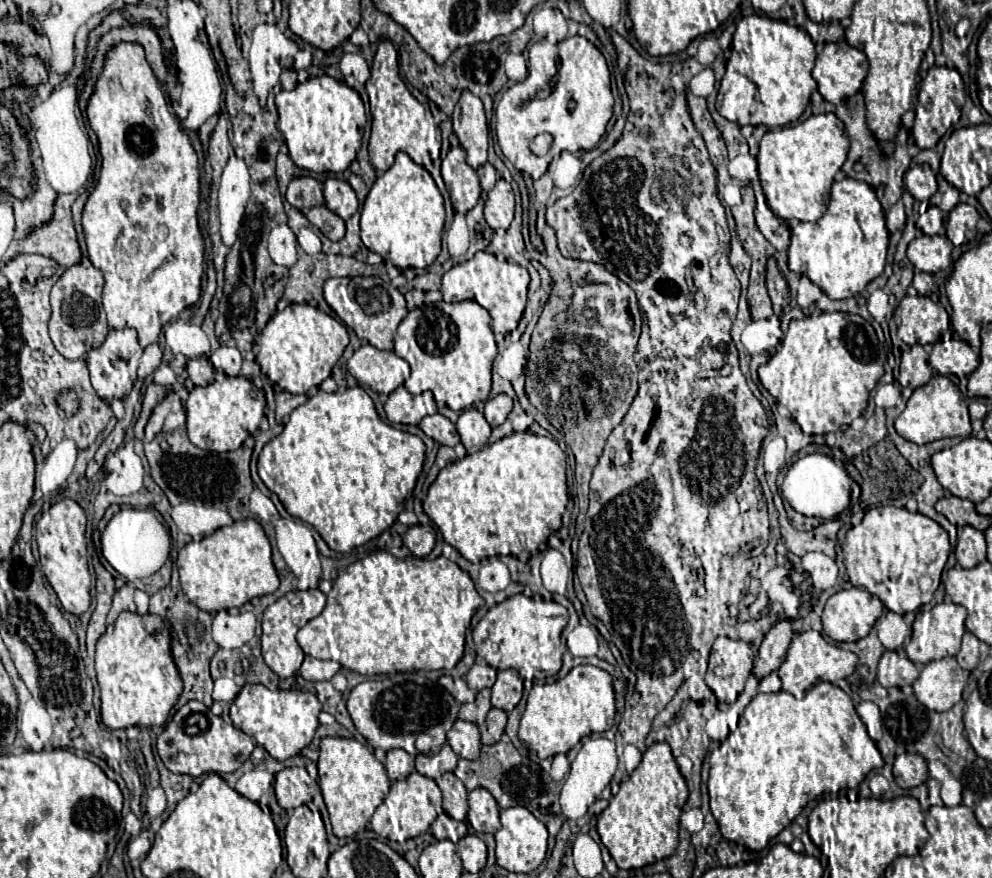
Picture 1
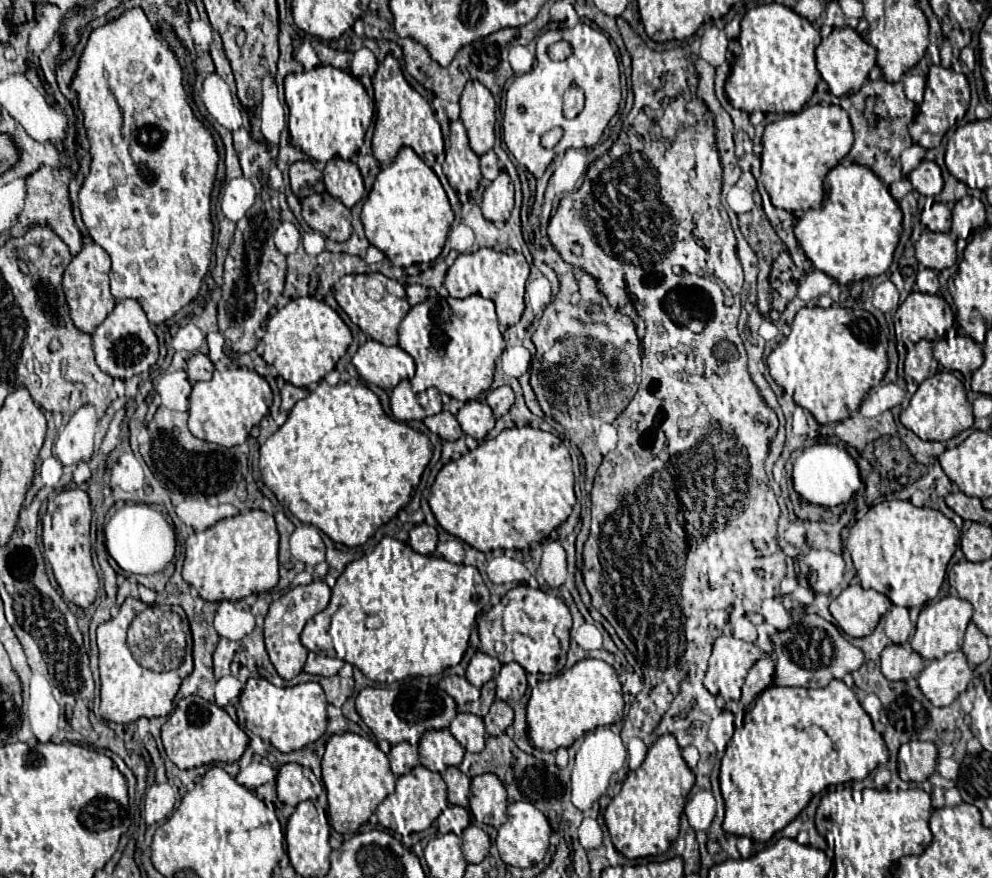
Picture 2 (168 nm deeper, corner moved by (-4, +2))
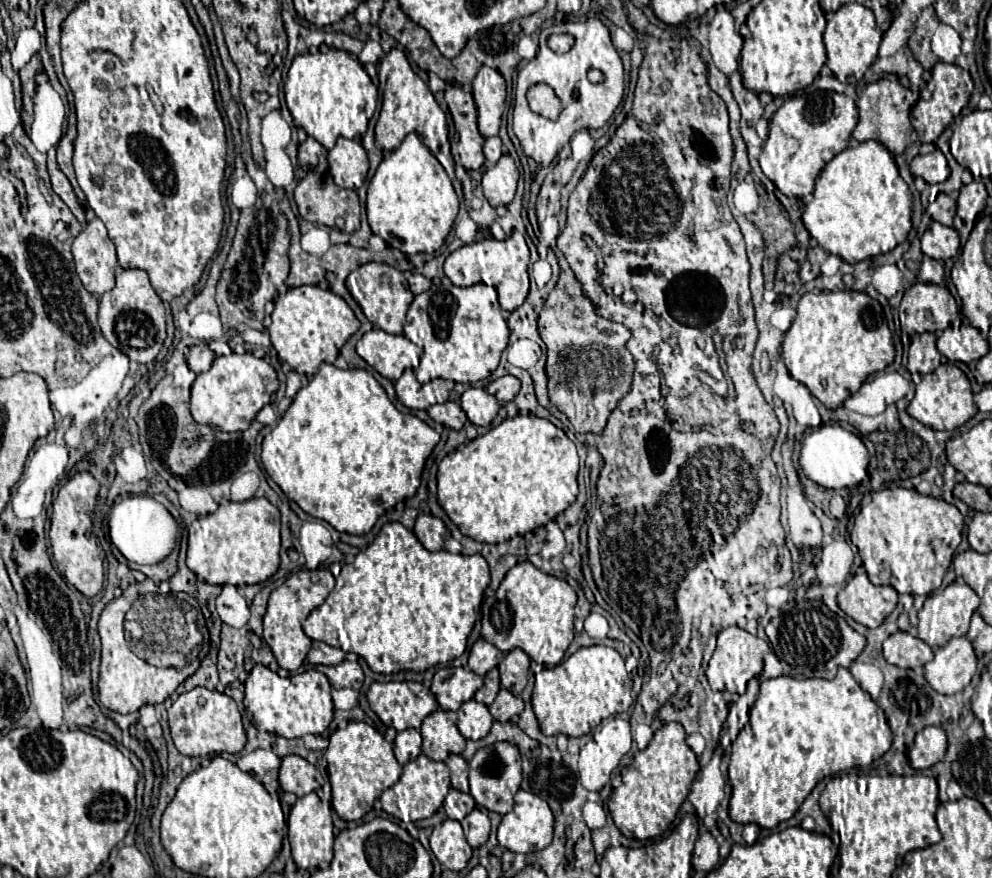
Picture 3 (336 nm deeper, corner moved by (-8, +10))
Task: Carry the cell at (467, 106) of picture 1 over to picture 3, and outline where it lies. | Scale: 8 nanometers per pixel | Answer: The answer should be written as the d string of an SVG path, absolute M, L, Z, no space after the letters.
M482 67L472 81L472 95L478 109L478 131L482 137L498 135L500 119L506 107L506 81L496 69Z

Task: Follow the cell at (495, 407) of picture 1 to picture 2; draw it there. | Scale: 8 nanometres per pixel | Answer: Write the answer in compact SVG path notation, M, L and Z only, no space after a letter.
M498 387L494 391L488 391L486 403L494 411L494 417L498 419L498 417L506 415L510 411L510 407L514 405L514 391L510 387Z

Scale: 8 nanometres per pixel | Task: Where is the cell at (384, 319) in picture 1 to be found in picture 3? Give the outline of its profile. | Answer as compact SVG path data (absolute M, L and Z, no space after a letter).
M368 263L368 265L362 265L356 270L351 272L346 279L346 287L357 301L358 305L362 307L366 319L386 331L386 333L392 333L392 335L400 335L402 333L402 327L404 327L404 317L406 317L406 311L414 299L412 291L408 289L408 281L406 277L386 265L386 263Z

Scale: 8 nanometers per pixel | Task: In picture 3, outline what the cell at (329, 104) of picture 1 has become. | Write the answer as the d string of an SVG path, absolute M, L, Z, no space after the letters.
M340 49L296 55L284 83L284 95L296 125L314 137L324 149L332 149L338 137L362 137L378 103L378 89L364 67L356 57Z

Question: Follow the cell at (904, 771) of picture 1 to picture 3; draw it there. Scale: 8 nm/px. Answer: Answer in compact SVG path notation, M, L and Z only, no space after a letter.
M932 727L916 733L916 741L908 751L908 759L910 765L920 771L942 761L944 753L946 753L946 733L942 727Z

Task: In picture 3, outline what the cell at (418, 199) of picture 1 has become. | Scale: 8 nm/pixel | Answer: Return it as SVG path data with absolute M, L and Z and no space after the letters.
M408 133L404 137L404 141L400 143L400 147L396 147L390 157L386 157L370 185L368 185L368 201L366 201L366 211L368 211L368 223L372 227L372 233L382 237L386 241L386 245L406 253L406 255L414 255L414 253L434 253L442 247L446 235L450 233L450 227L458 215L458 197L454 193L452 181L446 175L444 167L440 165L440 161L436 161L436 157L432 157L432 153L428 151L428 147L418 139L416 133Z

